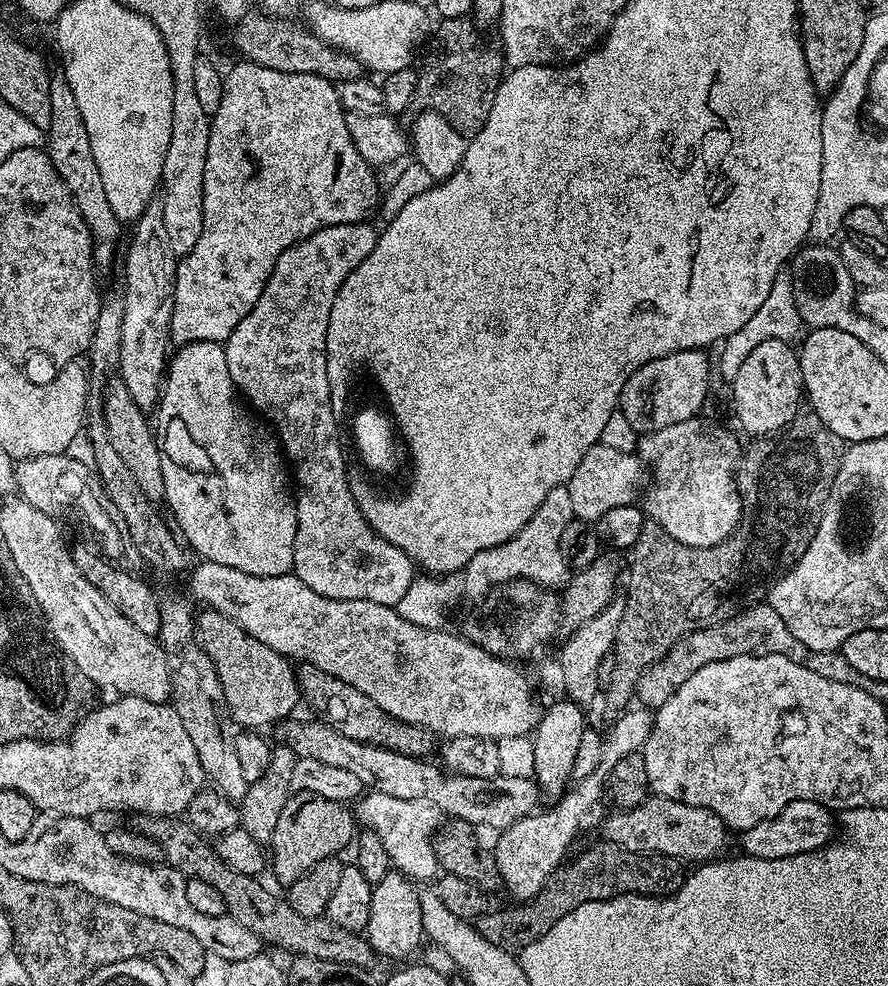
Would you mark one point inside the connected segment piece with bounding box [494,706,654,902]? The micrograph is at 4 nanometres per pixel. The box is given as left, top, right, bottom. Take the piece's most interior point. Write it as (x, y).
(528, 852)

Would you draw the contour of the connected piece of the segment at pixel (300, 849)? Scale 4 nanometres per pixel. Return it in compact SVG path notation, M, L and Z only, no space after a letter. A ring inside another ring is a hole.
M293 791L289 795L286 806L282 806L282 814L278 814L278 826L274 826L270 845L270 872L272 868L281 885L293 884L318 862L340 854L344 844L353 843L354 816L346 808L343 803L331 801L321 794Z

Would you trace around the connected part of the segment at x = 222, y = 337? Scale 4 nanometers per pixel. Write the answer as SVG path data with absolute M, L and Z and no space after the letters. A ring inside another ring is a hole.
M239 62L224 76L222 102L218 110L210 118L210 142L206 146L206 170L202 182L202 234L198 242L190 250L190 254L179 257L176 266L176 289L174 290L174 307L171 327L171 339L177 340L177 345L193 344L194 342L214 342L219 344L227 340L228 335L254 310L254 302L262 294L278 258L288 248L293 248L300 240L317 232L326 226L339 224L358 224L369 219L378 204L376 194L376 176L373 165L364 161L362 154L358 154L354 141L350 139L350 130L346 130L345 111L340 104L340 93L333 81L315 76L314 74L298 74L297 72L283 72L270 70L251 62Z

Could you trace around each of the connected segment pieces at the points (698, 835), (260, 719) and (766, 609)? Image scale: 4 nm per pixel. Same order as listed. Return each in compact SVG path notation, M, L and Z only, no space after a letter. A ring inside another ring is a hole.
M655 794L635 804L633 808L609 811L604 820L603 839L631 852L657 852L687 862L711 862L721 855L728 844L729 829L714 814L705 808L690 806L686 802L668 800Z
M207 609L205 613L197 615L195 621L195 631L200 637L201 643L211 656L217 673L219 674L219 680L223 684L224 699L227 711L230 710L231 716L240 724L239 727L248 730L258 730L273 722L273 724L287 719L293 712L291 712L297 702L300 702L299 688L276 688L276 686L270 686L274 680L272 680L272 653L273 649L267 647L265 644L258 642L257 638L250 635L239 624L233 622L233 620L226 615L222 615L221 612L216 612L212 609Z
M761 602L744 612L732 616L732 624L724 630L712 632L712 656L708 656L709 662L722 662L739 656L769 656L778 654L790 658L795 664L805 664L813 672L822 672L828 680L847 681L850 669L844 657L831 652L809 652L808 648L794 634L790 634L790 626L778 618L778 610L772 608L771 603Z

